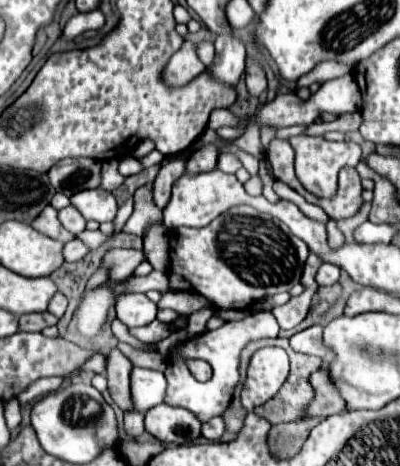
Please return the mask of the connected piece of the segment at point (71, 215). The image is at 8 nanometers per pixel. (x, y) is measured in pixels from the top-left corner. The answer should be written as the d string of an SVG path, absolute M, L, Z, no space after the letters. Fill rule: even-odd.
M67 206L67 208L59 210L59 220L73 234L81 234L87 224L87 220L81 216L81 212L75 206Z

